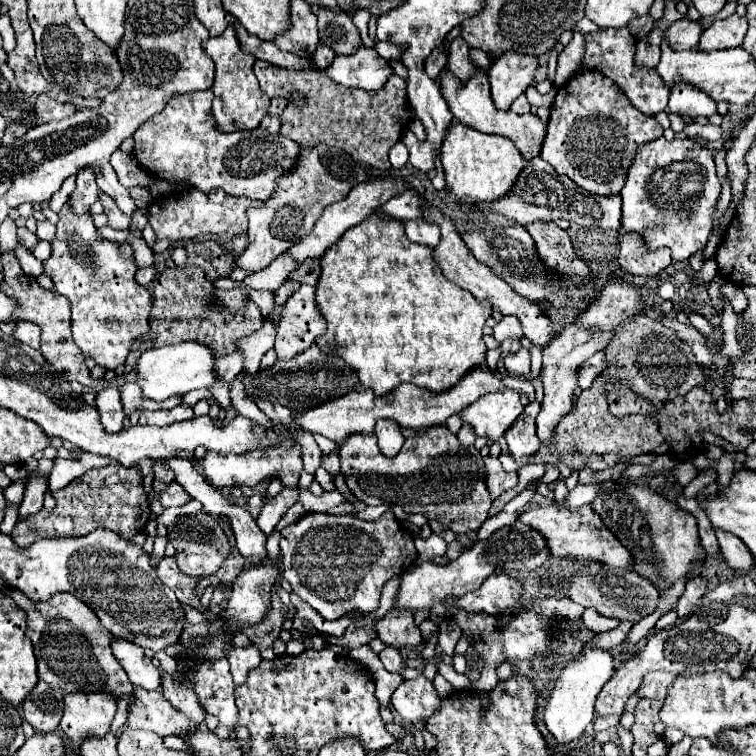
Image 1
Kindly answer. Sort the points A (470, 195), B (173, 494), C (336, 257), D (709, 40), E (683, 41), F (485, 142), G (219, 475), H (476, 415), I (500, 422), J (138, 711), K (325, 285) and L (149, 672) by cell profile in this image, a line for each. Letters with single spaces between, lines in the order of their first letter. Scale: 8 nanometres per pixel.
A F
B
C K
D
E
G
H I
J
L

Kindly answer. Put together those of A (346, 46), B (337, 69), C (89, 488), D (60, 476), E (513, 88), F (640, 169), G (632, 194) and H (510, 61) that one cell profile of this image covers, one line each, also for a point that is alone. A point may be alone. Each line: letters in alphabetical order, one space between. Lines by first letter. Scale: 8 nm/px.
A
B
C
D
E H
F G

